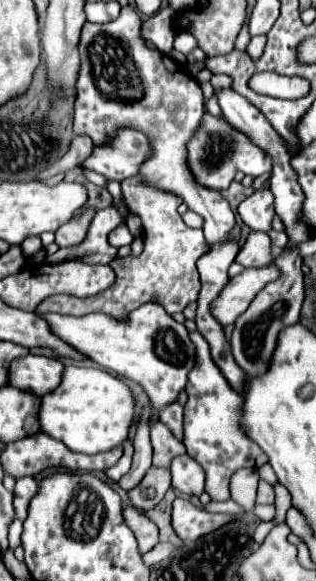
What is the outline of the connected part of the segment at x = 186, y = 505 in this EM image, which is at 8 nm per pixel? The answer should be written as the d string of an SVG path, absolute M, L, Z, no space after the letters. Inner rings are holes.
M184 498L174 500L172 510L172 526L182 540L196 540L208 532L218 530L222 524L230 522L234 516L230 514L212 514L206 512Z

